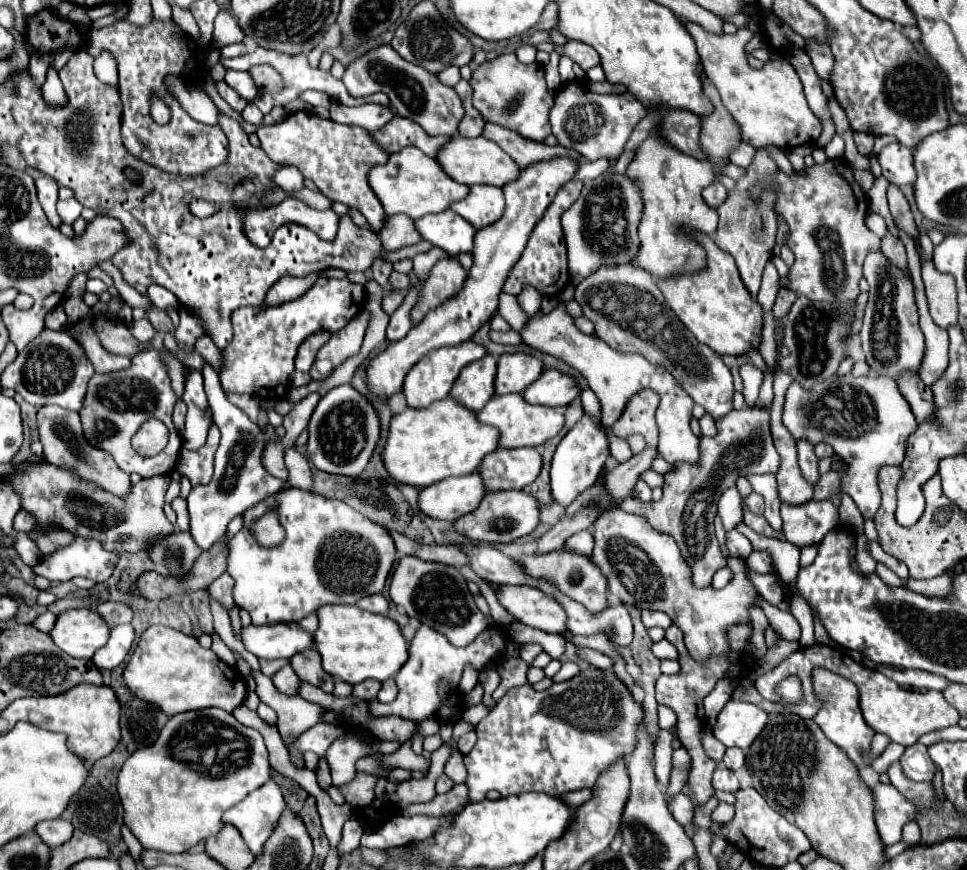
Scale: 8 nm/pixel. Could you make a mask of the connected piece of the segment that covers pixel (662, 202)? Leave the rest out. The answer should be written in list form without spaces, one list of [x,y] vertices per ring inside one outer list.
[[[646,108],[648,116],[656,118],[656,124],[650,128],[648,138],[634,150],[634,158],[626,170],[626,176],[634,182],[642,198],[642,220],[638,224],[638,238],[640,248],[638,256],[630,262],[634,268],[642,268],[650,272],[654,278],[664,278],[672,274],[696,272],[698,268],[706,266],[704,250],[692,240],[690,232],[696,228],[706,234],[714,234],[718,226],[718,212],[710,208],[700,192],[704,186],[712,184],[714,180],[721,182],[729,191],[735,187],[731,178],[712,172],[708,162],[698,162],[696,158],[678,152],[678,148],[666,144],[662,140],[660,124],[666,118],[670,108]]]

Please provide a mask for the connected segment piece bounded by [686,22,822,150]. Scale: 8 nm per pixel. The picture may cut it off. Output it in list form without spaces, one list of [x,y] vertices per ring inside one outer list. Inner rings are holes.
[[[686,22],[686,28],[696,40],[702,66],[708,78],[716,84],[722,96],[722,104],[740,124],[744,142],[756,148],[778,146],[788,150],[818,140],[822,132],[822,124],[810,110],[802,90],[802,82],[788,60],[785,58],[769,60],[761,69],[750,68],[744,52],[744,44],[754,36],[752,30],[740,28],[732,36],[728,34],[714,36],[694,22]]]

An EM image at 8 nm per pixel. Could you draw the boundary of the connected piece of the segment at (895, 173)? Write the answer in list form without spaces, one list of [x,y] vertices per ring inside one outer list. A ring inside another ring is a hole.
[[[894,142],[882,148],[878,154],[878,162],[882,166],[882,174],[888,182],[902,186],[902,184],[912,184],[916,180],[914,164],[912,164],[912,150]]]

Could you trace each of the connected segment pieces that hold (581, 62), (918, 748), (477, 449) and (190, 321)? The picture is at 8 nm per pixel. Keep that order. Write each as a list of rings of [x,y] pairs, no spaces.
[[[572,40],[566,42],[564,48],[562,48],[562,54],[568,56],[570,60],[574,60],[582,70],[590,70],[592,66],[600,64],[598,52],[584,42],[572,42]]]
[[[916,742],[912,746],[908,746],[900,758],[902,772],[906,778],[914,780],[914,782],[930,782],[934,778],[934,762],[928,756],[928,750],[924,744]]]
[[[450,396],[430,404],[428,408],[406,408],[392,416],[388,438],[382,448],[382,462],[388,474],[416,488],[436,484],[450,476],[466,476],[478,470],[482,458],[494,452],[498,446],[498,430],[494,426],[480,424],[476,412],[454,402]]]
[[[180,306],[178,314],[180,314],[180,324],[178,324],[178,328],[176,328],[174,334],[176,334],[176,340],[180,342],[180,346],[184,350],[190,350],[194,346],[196,338],[199,338],[205,332],[196,318],[188,316],[190,312],[184,306]]]

